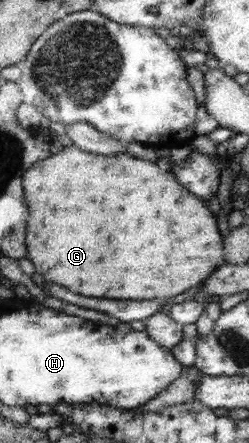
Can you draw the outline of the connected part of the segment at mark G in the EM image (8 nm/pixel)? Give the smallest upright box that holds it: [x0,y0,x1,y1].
[22,145,224,299]

